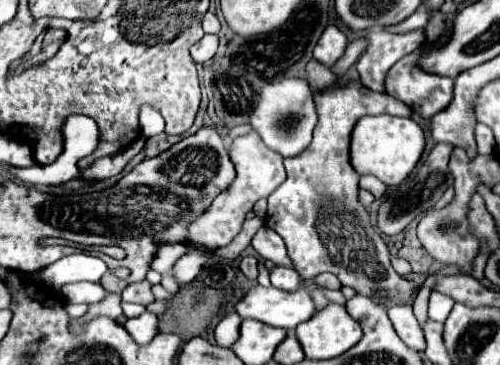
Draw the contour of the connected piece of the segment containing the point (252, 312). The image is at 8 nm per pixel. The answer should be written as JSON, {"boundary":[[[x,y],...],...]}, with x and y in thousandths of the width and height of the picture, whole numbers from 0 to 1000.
{"boundary":[[[512,778],[472,833],[472,855],[484,871],[512,871],[540,893],[588,904],[600,882],[612,882],[628,866],[632,838],[608,789],[572,800],[556,789],[524,789]]]}

